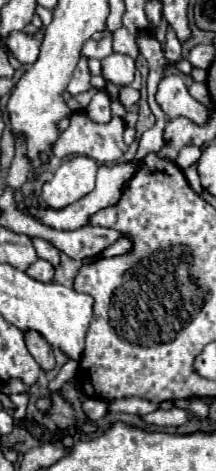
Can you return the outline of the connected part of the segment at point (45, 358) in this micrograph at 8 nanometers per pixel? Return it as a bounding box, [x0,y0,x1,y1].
[24,331,54,371]

